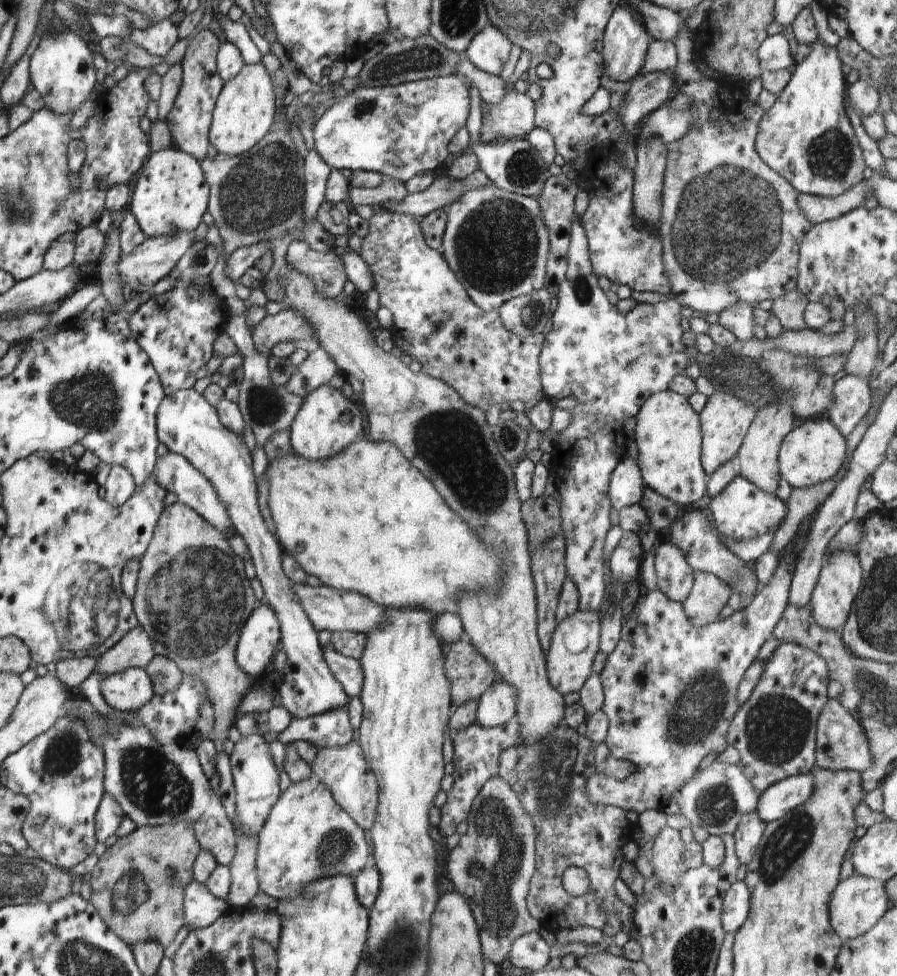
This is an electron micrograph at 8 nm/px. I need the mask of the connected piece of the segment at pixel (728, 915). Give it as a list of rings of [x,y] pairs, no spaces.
[[[736,881],[726,891],[722,903],[721,923],[725,934],[735,935],[746,922],[750,910],[750,891],[744,881]]]

